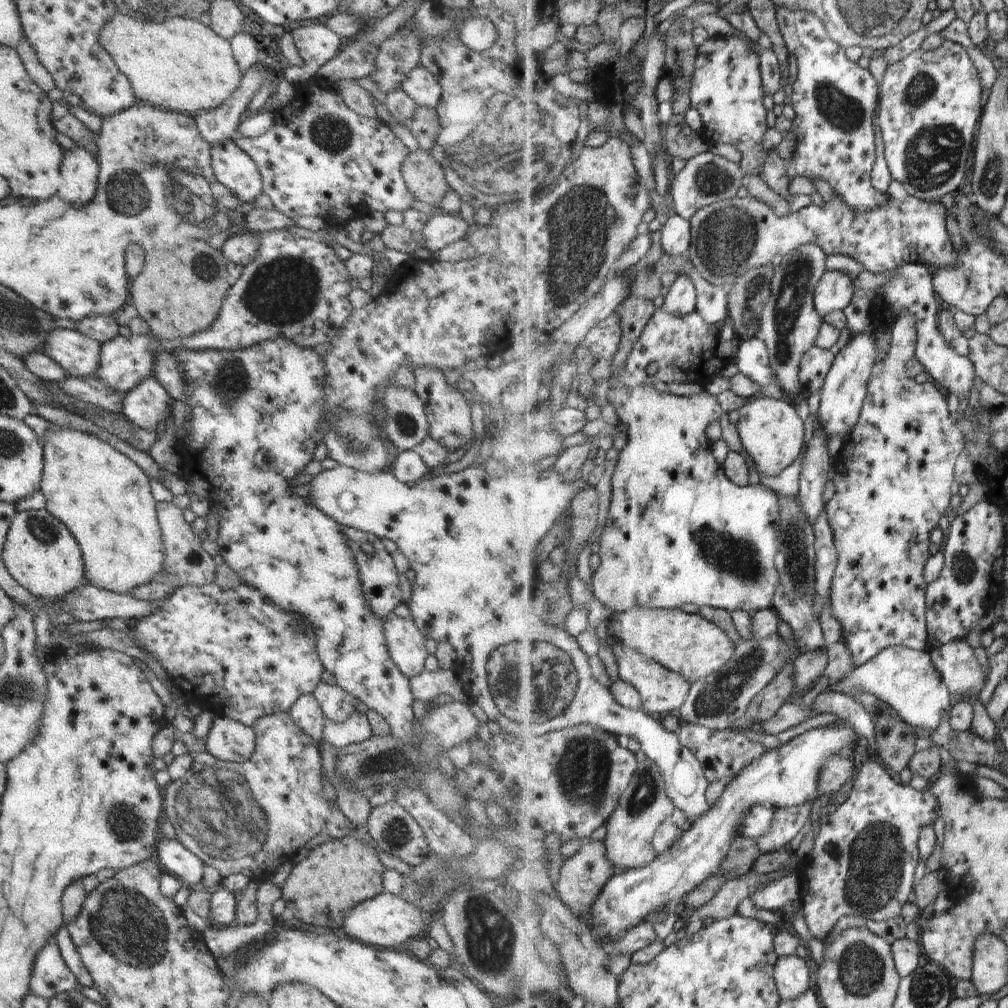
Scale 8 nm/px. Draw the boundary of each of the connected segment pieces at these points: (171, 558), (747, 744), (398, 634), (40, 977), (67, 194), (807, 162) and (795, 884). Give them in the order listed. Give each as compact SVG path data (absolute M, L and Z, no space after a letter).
M157 502L155 510L161 530L162 546L164 546L162 572L158 576L154 576L154 580L150 580L150 583L130 590L129 594L137 600L160 599L170 596L178 588L184 586L202 586L214 583L217 566L213 557L204 550L199 536L184 520L183 510L172 502Z
M682 723L679 736L681 744L690 748L696 754L696 758L702 762L711 784L726 779L732 781L746 766L750 766L754 760L758 760L767 752L764 744L754 742L744 732L738 732L734 729L711 731L698 724Z
M394 614L384 620L384 644L388 648L390 660L408 679L423 672L428 656L424 637L410 618L400 618Z
M56 935L52 936L44 948L38 952L32 976L30 976L30 993L38 998L49 1001L58 994L69 992L80 987L74 974L64 962Z
M76 145L72 150L64 150L60 176L62 187L57 193L60 200L80 208L96 196L99 166L86 148Z
M786 6L777 7L777 22L783 38L786 42L789 54L794 54L799 64L799 75L793 84L791 105L797 113L794 122L794 133L798 138L798 147L794 154L794 160L787 163L787 171L791 179L808 178L812 181L816 178L826 180L833 187L835 195L840 194L852 208L858 212L870 212L880 206L886 206L890 197L886 193L879 192L874 185L872 170L878 160L876 152L876 112L880 106L880 96L883 96L883 88L880 82L874 78L870 70L853 62L846 56L842 44L828 34L828 26L822 18L816 16L816 12L806 10L790 10Z
M797 874L782 876L778 880L772 880L764 890L752 894L752 900L758 908L782 913L790 902L802 899L800 893L800 878Z

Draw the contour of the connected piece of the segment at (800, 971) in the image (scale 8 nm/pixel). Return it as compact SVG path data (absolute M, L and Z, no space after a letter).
M788 956L780 958L776 964L776 983L780 990L782 1000L798 1000L802 994L810 990L812 974L806 964L806 958L798 956Z

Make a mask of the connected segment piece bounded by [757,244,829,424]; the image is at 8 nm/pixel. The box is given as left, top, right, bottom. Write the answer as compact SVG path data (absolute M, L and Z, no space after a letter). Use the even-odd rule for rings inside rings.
M806 244L798 248L796 254L786 256L782 268L776 278L772 278L772 294L766 303L766 310L760 318L758 338L768 344L772 354L772 368L778 374L778 383L783 390L795 401L795 406L808 424L812 418L807 393L801 382L801 366L804 356L814 346L817 346L820 332L825 324L824 317L818 312L815 304L817 289L828 271L829 255L818 244Z

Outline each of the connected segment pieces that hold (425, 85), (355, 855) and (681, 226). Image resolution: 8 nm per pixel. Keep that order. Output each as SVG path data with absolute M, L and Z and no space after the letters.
M422 65L406 72L401 90L420 108L436 110L441 98L441 88L436 78Z
M346 836L342 839L331 839L311 849L302 862L295 864L284 882L281 899L286 903L286 910L294 918L318 928L321 926L338 931L344 916L354 906L383 893L384 870L376 852L358 838Z
M677 213L669 218L663 226L661 244L665 253L678 258L678 256L688 255L694 236L691 220L686 220Z

